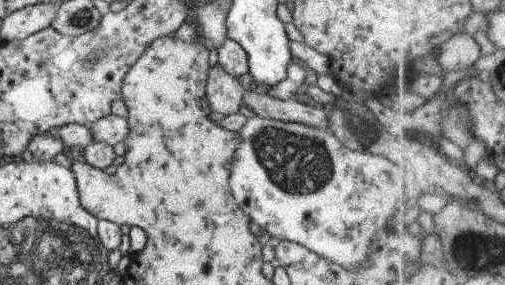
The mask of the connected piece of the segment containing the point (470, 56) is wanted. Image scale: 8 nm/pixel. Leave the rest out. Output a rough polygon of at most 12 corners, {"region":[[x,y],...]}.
{"region":[[460,32],[440,46],[445,73],[469,69],[480,59],[473,36]]}

